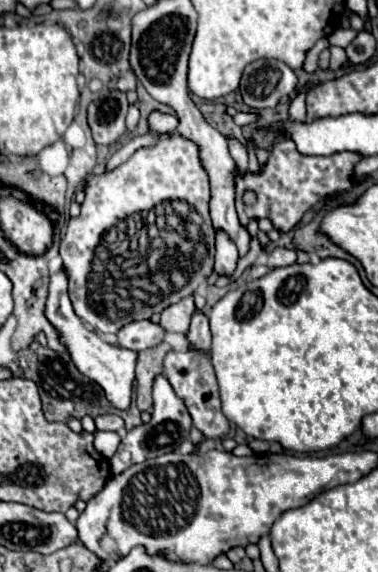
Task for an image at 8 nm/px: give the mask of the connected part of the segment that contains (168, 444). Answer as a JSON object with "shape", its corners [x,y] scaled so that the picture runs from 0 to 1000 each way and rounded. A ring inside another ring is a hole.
{"shape":[[[415,657],[410,671],[405,671],[405,724],[399,734],[389,741],[373,741],[352,752],[341,752],[315,776],[315,787],[304,790],[304,797],[288,804],[294,815],[294,829],[320,829],[325,822],[336,822],[347,811],[368,811],[384,808],[394,801],[442,794],[442,790],[468,790],[479,773],[489,773],[500,766],[500,752],[505,752],[505,727],[489,713],[489,706],[468,696],[468,689],[458,685],[447,664],[437,657]]]}

